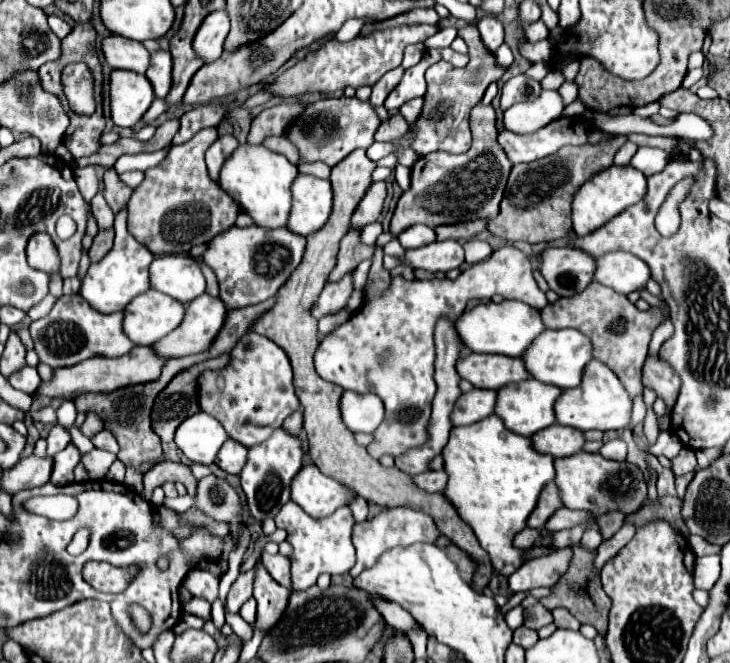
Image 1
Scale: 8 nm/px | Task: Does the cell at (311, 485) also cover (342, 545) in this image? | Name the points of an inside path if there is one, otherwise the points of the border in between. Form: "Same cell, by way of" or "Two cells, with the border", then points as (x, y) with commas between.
Two cells, with the border (291, 501), (301, 506), (304, 512), (307, 512), (314, 518), (325, 518), (333, 514), (333, 511), (336, 511), (338, 508), (349, 505)

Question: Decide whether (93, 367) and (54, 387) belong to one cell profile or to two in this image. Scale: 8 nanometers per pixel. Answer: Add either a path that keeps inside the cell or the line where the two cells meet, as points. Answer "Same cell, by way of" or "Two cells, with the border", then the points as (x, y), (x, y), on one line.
Same cell, by way of (73, 383)

